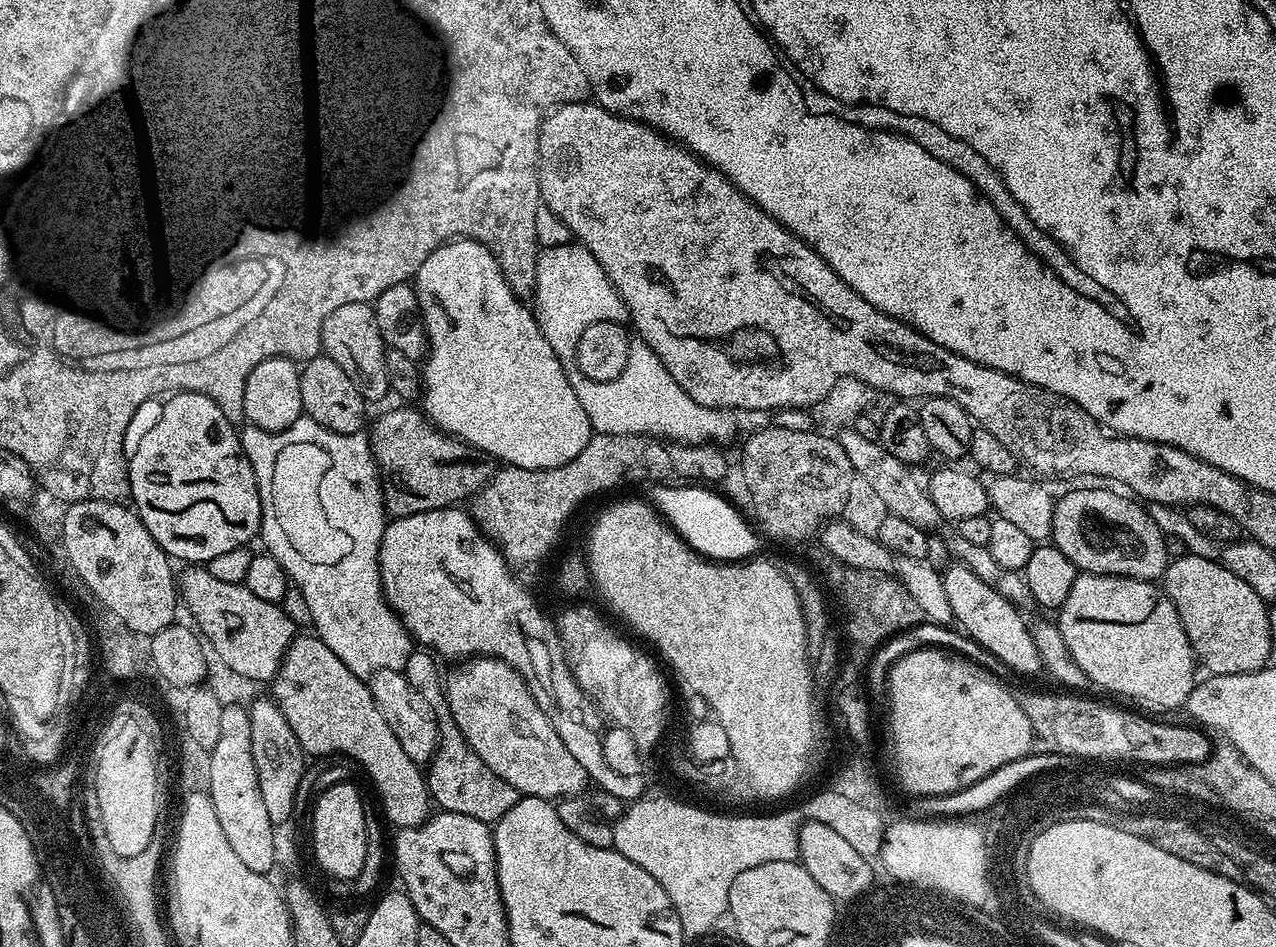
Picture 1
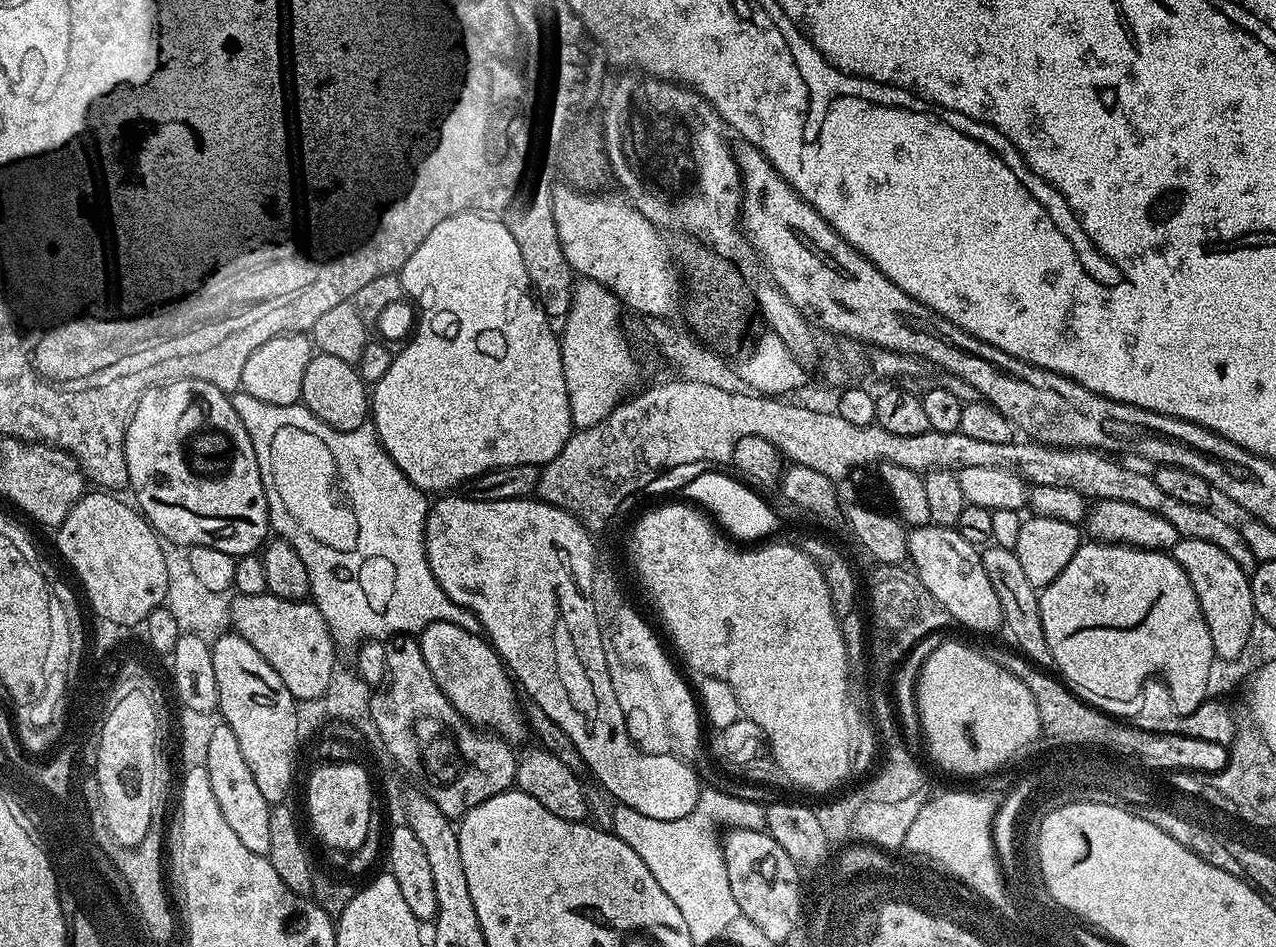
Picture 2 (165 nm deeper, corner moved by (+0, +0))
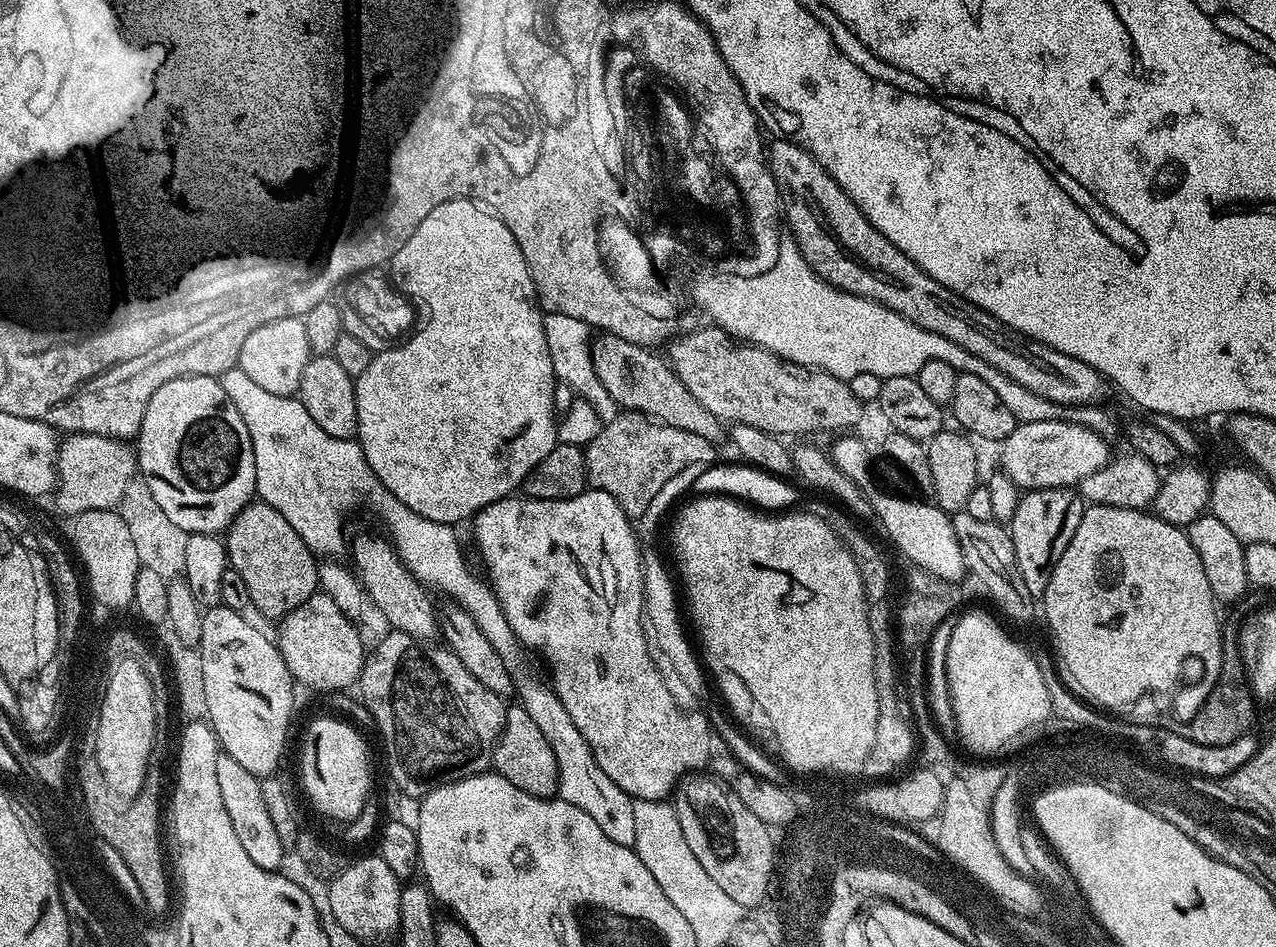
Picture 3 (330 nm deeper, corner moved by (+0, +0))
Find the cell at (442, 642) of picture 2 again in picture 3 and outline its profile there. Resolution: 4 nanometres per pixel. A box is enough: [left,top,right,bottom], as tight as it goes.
[351,536,441,642]

